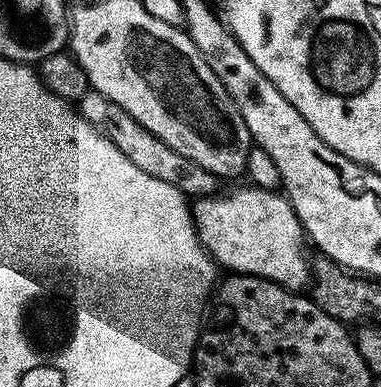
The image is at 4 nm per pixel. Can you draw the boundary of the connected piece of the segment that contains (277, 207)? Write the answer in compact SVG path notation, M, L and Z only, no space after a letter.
M250 183L244 186L228 193L216 191L191 205L199 242L216 266L224 265L232 274L247 273L292 291L306 290L313 281L313 261L307 258L309 238L290 201L274 189L259 189Z

